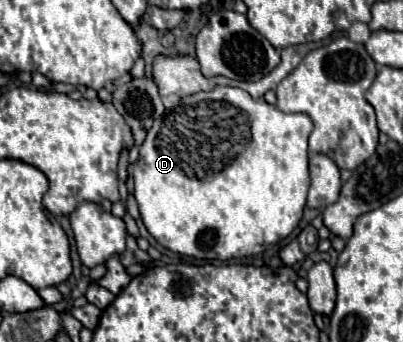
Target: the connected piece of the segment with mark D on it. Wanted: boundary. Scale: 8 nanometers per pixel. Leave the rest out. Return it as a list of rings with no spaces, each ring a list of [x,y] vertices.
[[[219,85],[211,91],[201,91],[201,93],[189,95],[189,97],[183,97],[179,107],[165,111],[165,115],[159,117],[159,121],[155,121],[155,125],[149,129],[149,133],[141,145],[139,159],[131,165],[131,173],[135,179],[135,199],[137,199],[139,213],[141,213],[141,219],[145,223],[147,231],[163,247],[167,247],[179,255],[187,255],[187,257],[195,257],[195,259],[229,261],[229,259],[249,257],[249,255],[267,251],[271,245],[275,245],[281,239],[285,239],[287,235],[291,235],[303,217],[307,189],[311,183],[309,165],[307,165],[307,139],[309,139],[311,131],[313,131],[313,121],[305,113],[283,113],[275,105],[269,105],[263,99],[253,99],[247,91],[237,89],[237,87]]]

